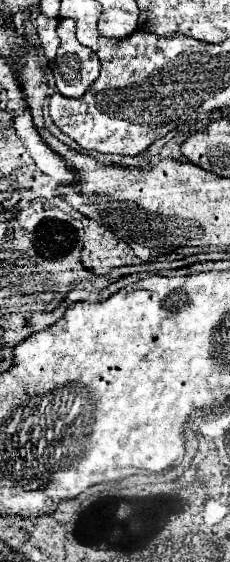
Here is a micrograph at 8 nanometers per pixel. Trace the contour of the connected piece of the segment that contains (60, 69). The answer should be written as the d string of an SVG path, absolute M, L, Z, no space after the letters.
M62 19L58 23L58 37L60 49L52 61L56 89L64 97L80 97L98 77L98 55L78 43L76 23L72 19Z

